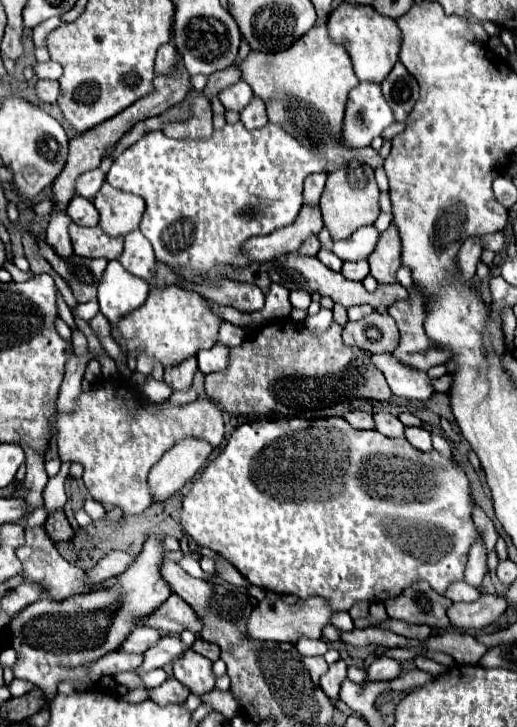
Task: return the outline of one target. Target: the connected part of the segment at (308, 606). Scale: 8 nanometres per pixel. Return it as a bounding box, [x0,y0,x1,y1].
[246,597,332,643]

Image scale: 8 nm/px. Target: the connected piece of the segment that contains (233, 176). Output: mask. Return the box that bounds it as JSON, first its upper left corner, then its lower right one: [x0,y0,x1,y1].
[108,121,324,283]

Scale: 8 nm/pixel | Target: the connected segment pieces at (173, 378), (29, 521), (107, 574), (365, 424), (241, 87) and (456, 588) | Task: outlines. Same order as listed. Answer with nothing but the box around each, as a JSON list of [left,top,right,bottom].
[[164,359,198,391],[22,507,46,529],[88,551,132,583],[342,411,374,429],[218,81,254,113],[444,581,480,603]]

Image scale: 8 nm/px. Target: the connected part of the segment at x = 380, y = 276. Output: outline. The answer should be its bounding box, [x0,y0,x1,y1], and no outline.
[368,225,402,283]

